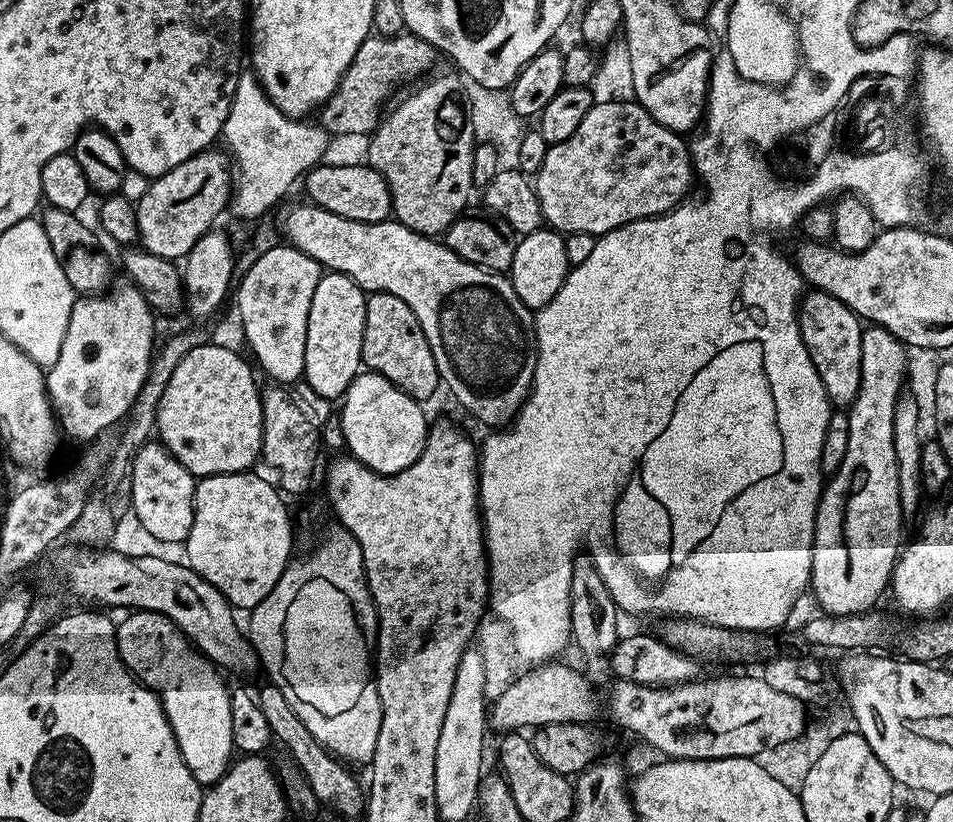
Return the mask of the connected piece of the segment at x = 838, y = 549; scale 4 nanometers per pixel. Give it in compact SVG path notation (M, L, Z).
M851 423L849 445L846 450L846 457L842 460L836 472L831 473L827 482L821 489L820 499L817 501L815 516L815 538L812 543L812 564L811 578L809 580L810 590L815 599L819 602L823 613L829 616L848 616L862 614L871 611L882 592L887 591L891 583L893 566L900 553L902 539L902 522L904 513L901 510L900 495L898 494L898 474L897 474L897 458L894 456L893 444L893 424L890 423Z

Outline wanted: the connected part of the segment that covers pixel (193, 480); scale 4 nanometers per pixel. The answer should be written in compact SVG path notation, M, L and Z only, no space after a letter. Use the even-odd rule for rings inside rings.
M145 442L133 460L131 515L148 536L164 544L183 545L190 534L196 509L197 477L172 457L159 442Z

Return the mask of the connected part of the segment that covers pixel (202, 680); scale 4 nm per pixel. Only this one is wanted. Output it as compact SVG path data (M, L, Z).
M139 610L129 611L125 616L128 617L116 624L116 645L122 662L140 683L160 697L160 705L164 707L166 718L174 730L174 738L178 742L178 750L190 774L194 774L194 778L202 786L217 784L228 773L234 758L230 734L230 692L227 687L224 689L224 680L220 677L223 675L207 656L201 656L196 651L188 637L170 618L157 612Z

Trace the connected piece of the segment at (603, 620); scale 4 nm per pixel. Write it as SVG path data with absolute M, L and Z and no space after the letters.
M577 555L570 578L570 618L572 619L572 640L584 651L588 659L586 675L593 685L599 686L610 680L609 653L617 642L616 616L618 609L610 590L606 590L606 582L602 582L602 574L592 564L587 555Z

